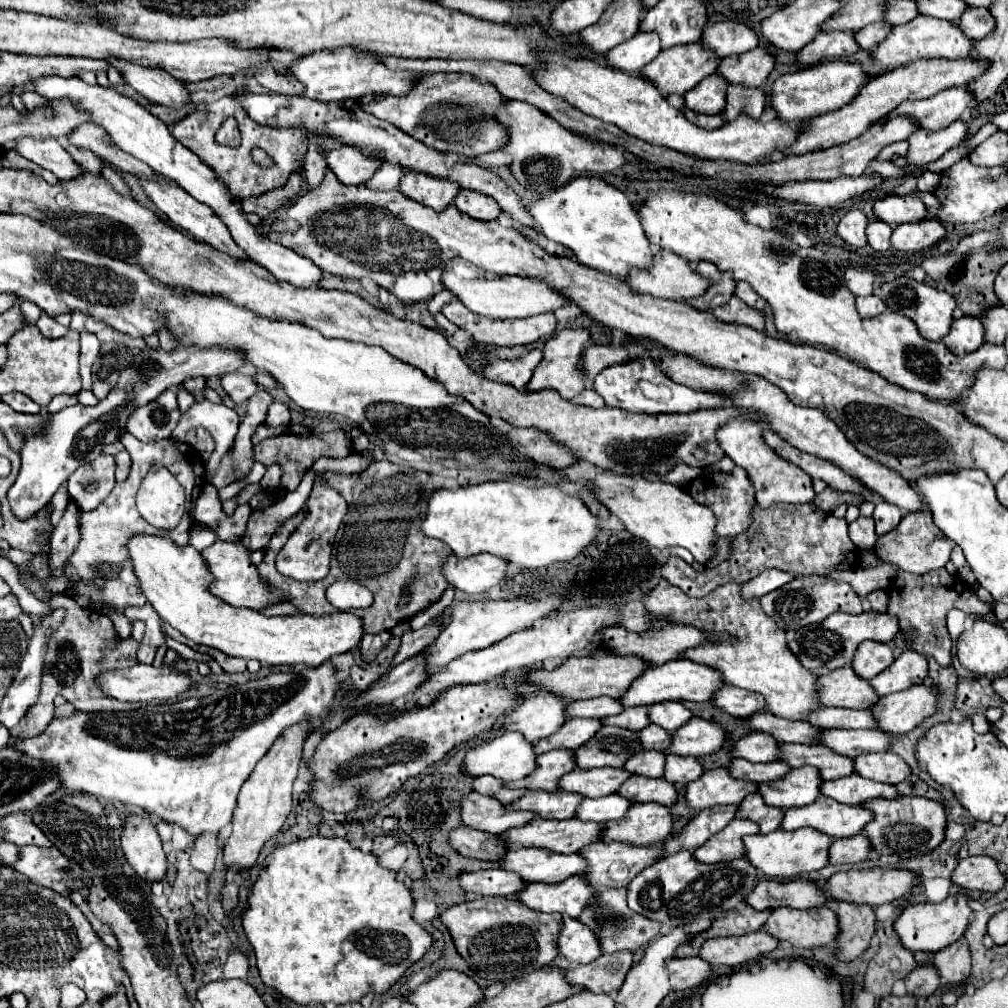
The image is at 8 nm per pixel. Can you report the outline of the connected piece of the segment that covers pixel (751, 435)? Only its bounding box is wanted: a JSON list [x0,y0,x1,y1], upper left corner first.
[717,421,815,507]

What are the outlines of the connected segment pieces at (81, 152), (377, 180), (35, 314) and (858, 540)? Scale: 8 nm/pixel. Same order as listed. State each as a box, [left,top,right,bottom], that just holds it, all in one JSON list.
[[61,139,103,173],[365,165,403,191],[19,301,41,325],[849,517,877,549]]

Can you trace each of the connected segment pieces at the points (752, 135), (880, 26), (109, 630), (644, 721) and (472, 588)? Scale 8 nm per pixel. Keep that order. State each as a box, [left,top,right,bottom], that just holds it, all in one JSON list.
[[535,55,807,163],[855,21,893,51],[9,593,141,739],[603,707,651,731],[443,553,505,593]]

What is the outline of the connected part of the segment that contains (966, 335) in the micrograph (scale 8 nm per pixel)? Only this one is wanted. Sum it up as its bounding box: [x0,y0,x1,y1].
[943,317,983,355]

